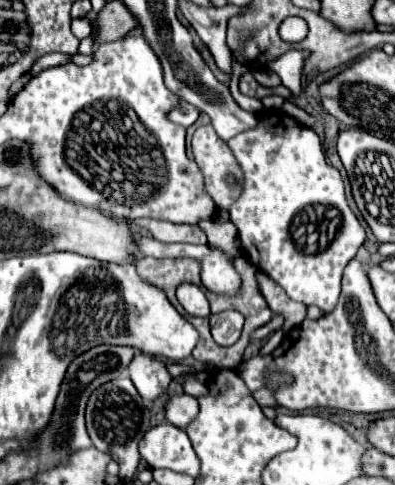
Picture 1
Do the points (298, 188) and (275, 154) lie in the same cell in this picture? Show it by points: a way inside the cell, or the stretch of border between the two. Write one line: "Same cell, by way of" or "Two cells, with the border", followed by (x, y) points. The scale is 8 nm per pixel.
Same cell, by way of (287, 173)

